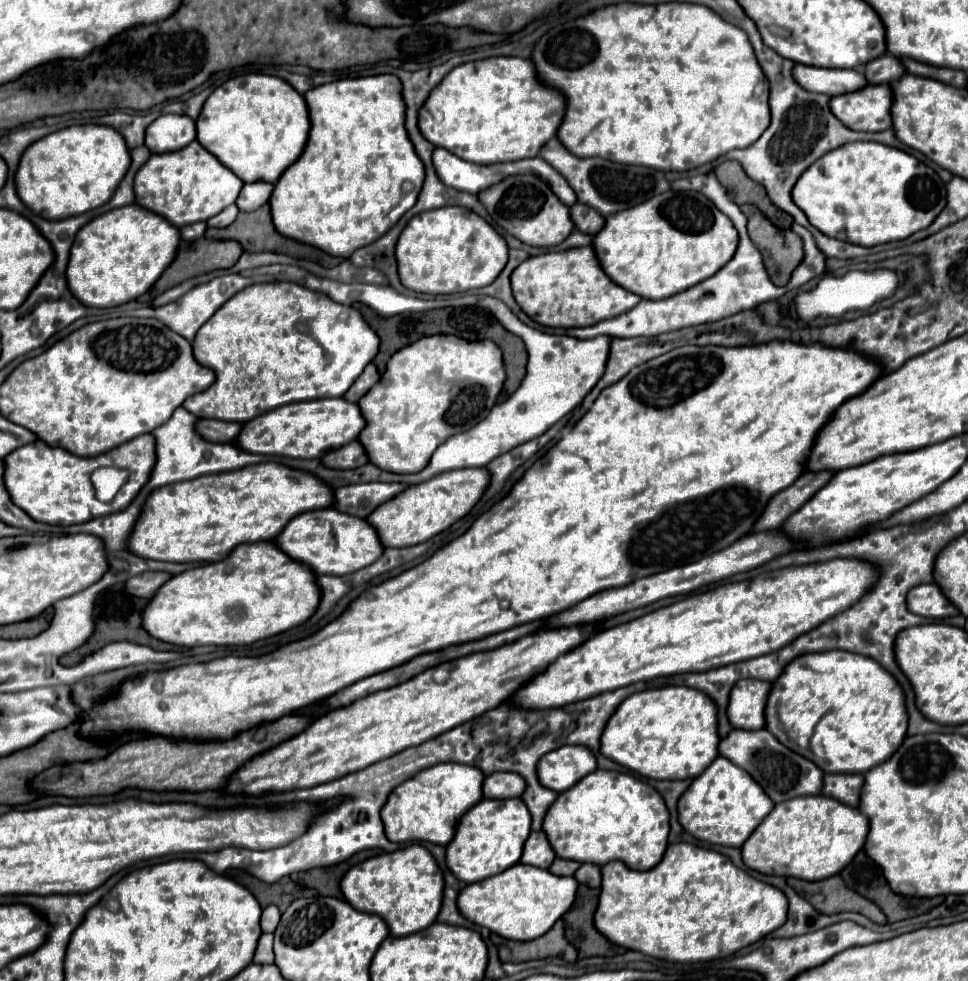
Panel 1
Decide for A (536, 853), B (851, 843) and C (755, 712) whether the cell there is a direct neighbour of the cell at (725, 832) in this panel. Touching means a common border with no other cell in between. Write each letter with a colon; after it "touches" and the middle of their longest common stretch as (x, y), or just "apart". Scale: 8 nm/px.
A: apart
B: touches (757, 826)
C: apart

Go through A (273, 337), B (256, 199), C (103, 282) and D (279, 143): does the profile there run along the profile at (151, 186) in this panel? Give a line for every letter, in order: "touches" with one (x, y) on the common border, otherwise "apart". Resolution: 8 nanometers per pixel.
A: apart
B: touches (239, 193)
C: touches (157, 215)
D: touches (219, 160)

